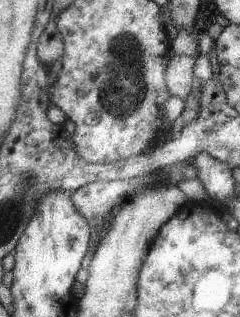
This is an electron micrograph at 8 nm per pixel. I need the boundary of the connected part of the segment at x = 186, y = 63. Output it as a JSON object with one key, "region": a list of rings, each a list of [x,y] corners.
{"region":[[[186,55],[172,56],[169,60],[165,81],[171,96],[176,96],[183,103],[192,94],[192,80],[194,80],[194,64],[196,57]]]}

